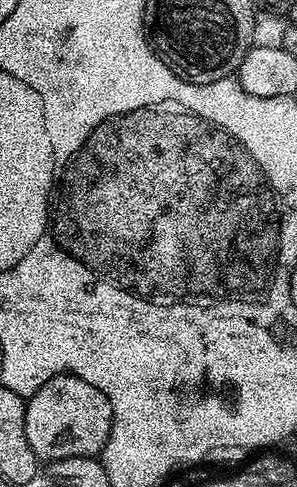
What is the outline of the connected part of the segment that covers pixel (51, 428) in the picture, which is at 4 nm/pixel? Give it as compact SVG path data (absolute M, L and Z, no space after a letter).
M62 375L50 378L42 387L27 397L24 406L26 422L26 442L30 442L30 450L34 450L37 461L51 462L62 458L78 458L79 456L99 457L103 453L112 429L112 407L108 396L98 390L98 386L90 386L77 376Z

